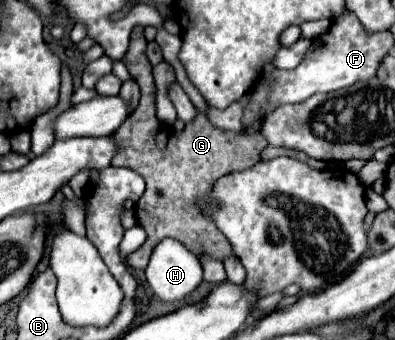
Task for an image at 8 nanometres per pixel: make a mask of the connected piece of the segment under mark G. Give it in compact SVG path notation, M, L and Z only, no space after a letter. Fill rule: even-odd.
M136 26L132 30L130 46L122 62L126 64L132 78L138 82L142 90L142 98L140 98L140 106L112 134L118 146L118 152L112 158L112 166L132 168L136 174L140 174L146 180L146 190L142 198L138 200L134 214L136 214L138 224L146 230L148 238L136 252L128 256L128 266L144 270L148 266L150 252L162 238L174 238L182 242L196 256L208 254L216 260L224 260L226 256L232 254L228 240L216 230L216 226L210 220L204 220L202 212L192 204L192 198L204 196L206 192L210 192L212 184L220 176L246 170L254 166L258 160L272 160L278 156L290 156L290 158L295 156L302 160L302 156L296 150L268 146L268 142L264 140L260 132L248 134L248 132L228 132L228 130L216 128L200 112L196 120L192 120L192 124L186 124L182 132L170 130L166 136L166 126L160 124L154 114L154 80L152 80L152 64L148 62L146 55L147 44L144 27ZM158 196L170 198L170 200L160 200Z

